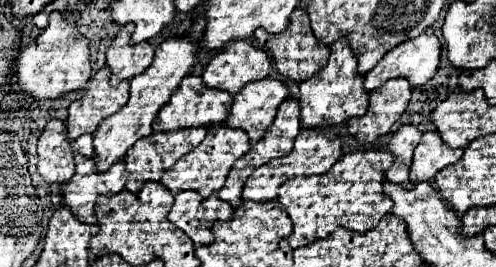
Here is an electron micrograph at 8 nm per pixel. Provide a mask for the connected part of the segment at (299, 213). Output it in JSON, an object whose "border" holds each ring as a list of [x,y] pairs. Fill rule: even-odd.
{"border":[[[386,150],[352,152],[342,156],[328,174],[310,178],[290,178],[278,190],[278,202],[288,212],[294,232],[288,236],[292,248],[306,246],[314,240],[328,238],[338,226],[352,232],[368,232],[378,226],[382,216],[392,210],[392,200],[384,194],[384,174],[394,156]]]}

